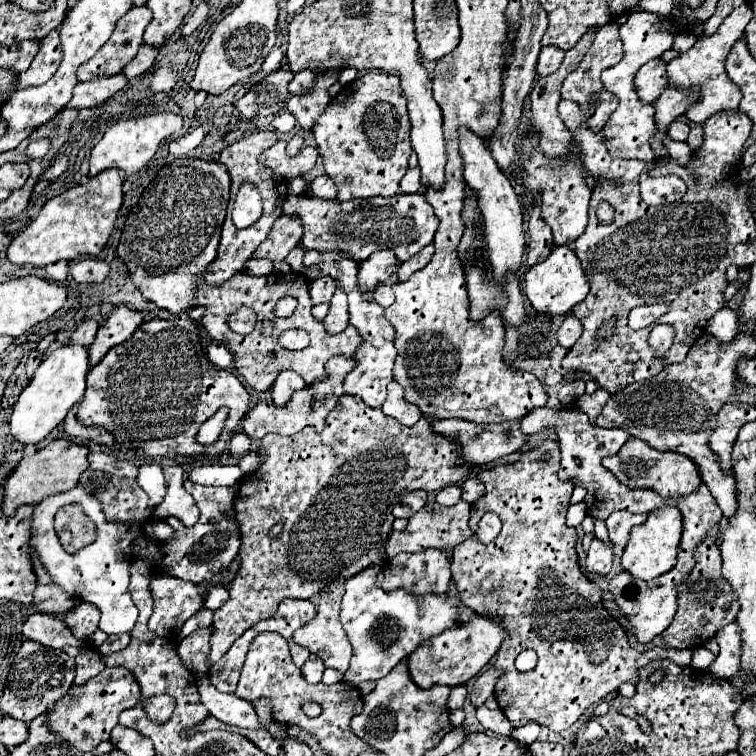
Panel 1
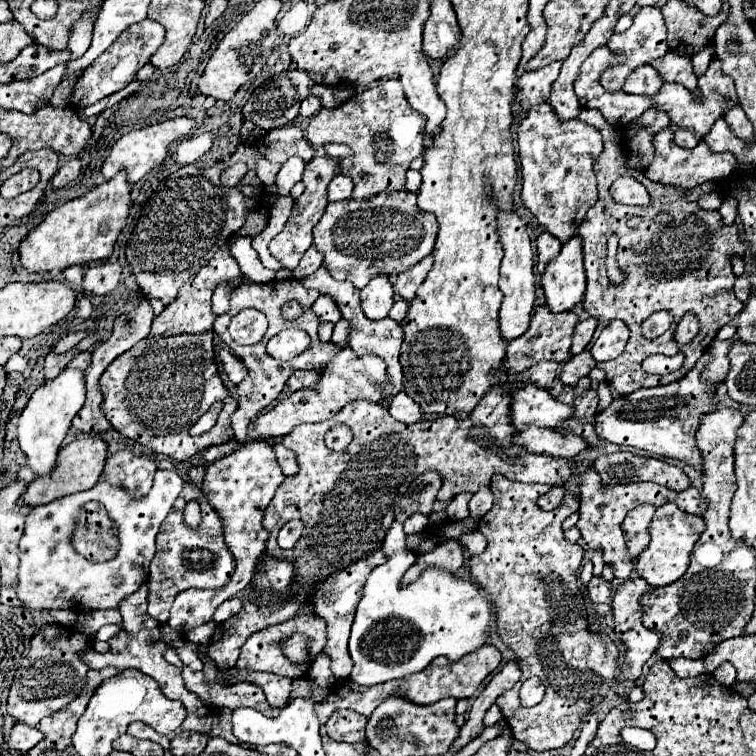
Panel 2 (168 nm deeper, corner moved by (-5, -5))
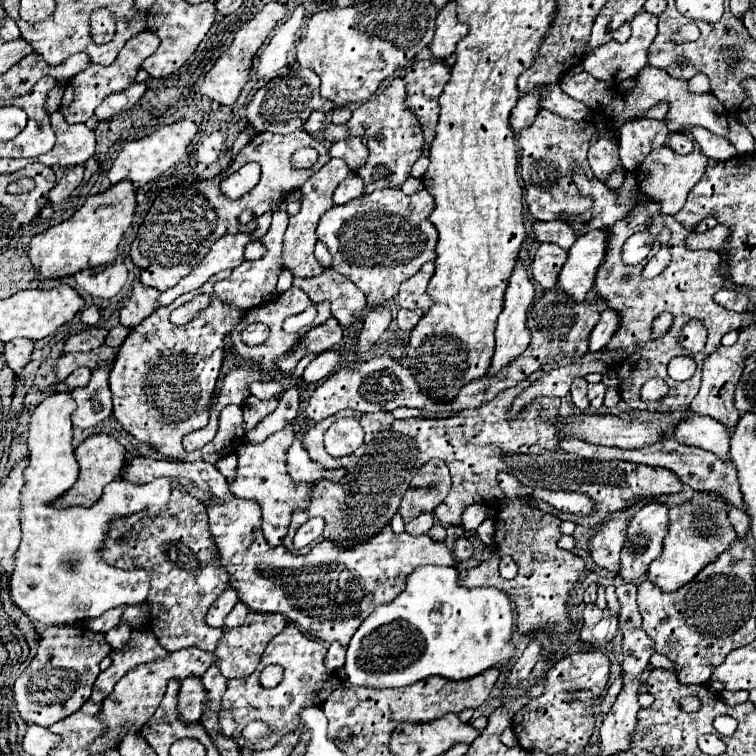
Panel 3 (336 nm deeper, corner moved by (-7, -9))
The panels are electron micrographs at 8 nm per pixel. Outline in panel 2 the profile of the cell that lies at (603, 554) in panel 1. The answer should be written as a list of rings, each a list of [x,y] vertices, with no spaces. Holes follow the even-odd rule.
[[[593,575],[593,579],[587,585],[589,597],[593,601],[593,607],[599,615],[605,615],[611,609],[611,581],[605,581],[603,577]]]

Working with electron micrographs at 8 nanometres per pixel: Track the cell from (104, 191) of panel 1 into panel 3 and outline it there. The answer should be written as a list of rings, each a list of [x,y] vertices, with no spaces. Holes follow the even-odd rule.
[[[121,181],[107,189],[105,193],[93,195],[85,205],[73,213],[67,221],[35,235],[29,245],[29,259],[41,279],[61,279],[75,275],[77,271],[89,267],[109,265],[117,257],[117,245],[123,239],[123,233],[131,225],[135,213],[135,187],[131,181]]]

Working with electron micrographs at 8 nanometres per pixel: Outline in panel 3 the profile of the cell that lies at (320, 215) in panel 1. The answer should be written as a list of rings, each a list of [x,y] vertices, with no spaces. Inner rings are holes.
[[[381,189],[341,207],[331,207],[317,225],[317,237],[333,255],[331,267],[365,293],[367,307],[381,307],[399,293],[403,281],[427,261],[435,261],[437,229],[427,219],[433,209],[435,201],[427,189],[415,195],[405,195],[401,189]]]

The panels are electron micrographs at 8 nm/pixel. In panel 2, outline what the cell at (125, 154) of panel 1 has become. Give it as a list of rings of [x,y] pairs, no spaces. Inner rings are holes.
[[[177,117],[177,119],[169,119],[163,123],[155,123],[151,127],[139,129],[139,131],[131,131],[127,135],[123,135],[111,149],[109,157],[105,159],[101,173],[105,179],[111,179],[117,171],[125,169],[127,171],[127,179],[129,183],[137,183],[145,173],[149,173],[153,167],[157,167],[165,157],[167,157],[167,147],[175,141],[175,139],[183,139],[189,135],[189,131],[193,129],[195,121],[189,117]]]

